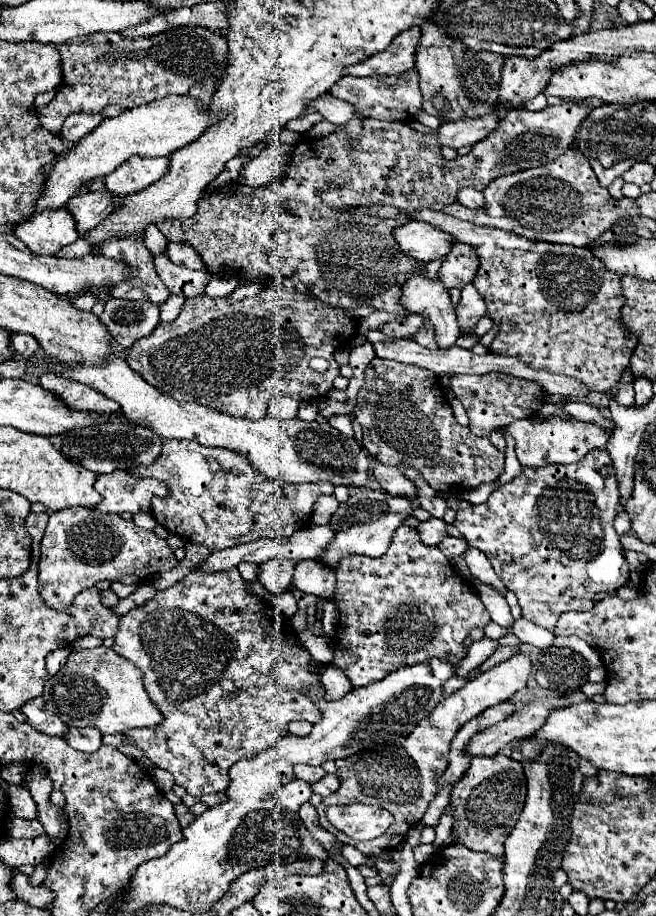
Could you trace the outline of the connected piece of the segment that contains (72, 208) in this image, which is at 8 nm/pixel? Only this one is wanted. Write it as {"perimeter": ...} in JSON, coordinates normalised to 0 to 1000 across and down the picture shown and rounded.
{"perimeter":[[[130,209],[117,211],[114,215],[105,217],[99,228],[114,237],[117,241],[117,252],[123,259],[130,259],[139,250],[145,250],[151,243],[157,243],[169,230],[175,228],[172,222],[175,213],[169,209]]]}

